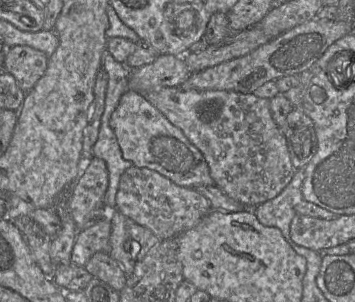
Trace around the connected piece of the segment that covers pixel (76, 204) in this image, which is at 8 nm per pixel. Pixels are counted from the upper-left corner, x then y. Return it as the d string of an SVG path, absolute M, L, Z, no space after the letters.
M94 156L84 173L69 189L69 210L79 230L104 216L104 198L109 171L103 159Z

